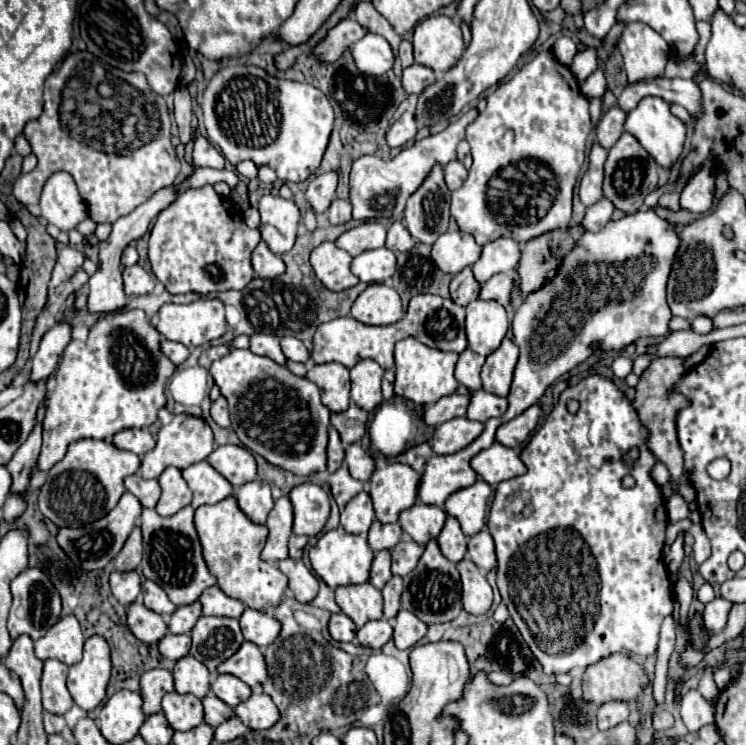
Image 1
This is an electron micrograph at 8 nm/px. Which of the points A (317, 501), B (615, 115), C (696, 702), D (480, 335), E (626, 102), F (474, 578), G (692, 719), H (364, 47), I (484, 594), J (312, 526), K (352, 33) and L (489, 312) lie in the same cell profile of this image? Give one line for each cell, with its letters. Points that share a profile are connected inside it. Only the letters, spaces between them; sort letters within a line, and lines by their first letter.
A J
B
C G
D L
E
F I
H
K

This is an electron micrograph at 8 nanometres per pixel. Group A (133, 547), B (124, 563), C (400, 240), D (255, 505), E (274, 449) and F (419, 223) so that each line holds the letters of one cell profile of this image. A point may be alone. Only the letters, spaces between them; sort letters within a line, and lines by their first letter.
A B
C
D
E
F

